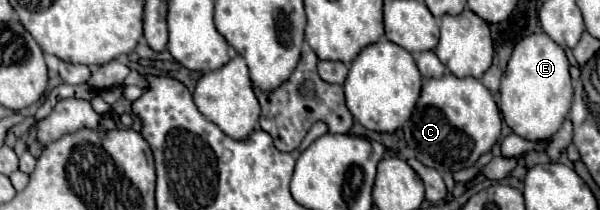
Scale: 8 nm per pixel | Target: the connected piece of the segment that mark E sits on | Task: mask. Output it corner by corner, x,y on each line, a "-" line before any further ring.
532,33
516,43
500,81
500,111
506,125
528,141
550,139
564,123
572,105
568,59
558,43
544,33

